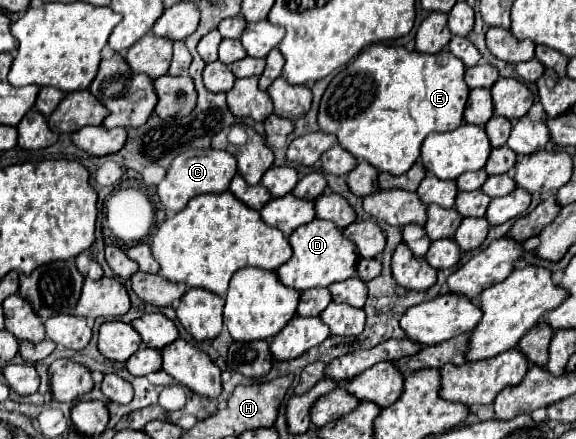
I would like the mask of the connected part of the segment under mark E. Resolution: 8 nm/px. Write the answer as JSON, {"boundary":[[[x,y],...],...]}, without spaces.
{"boundary":[[[376,43],[330,81],[318,125],[324,133],[334,133],[356,159],[372,163],[378,171],[402,175],[418,159],[428,133],[452,131],[462,123],[468,93],[464,63],[448,49],[426,55]]]}

